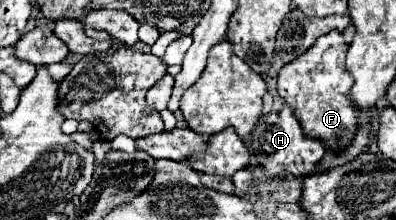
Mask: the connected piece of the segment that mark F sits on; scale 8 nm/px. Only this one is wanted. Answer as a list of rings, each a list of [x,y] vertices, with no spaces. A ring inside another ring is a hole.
[[[334,30],[320,36],[308,52],[286,64],[278,74],[278,94],[286,104],[292,106],[296,118],[302,122],[304,134],[320,140],[332,152],[344,146],[344,138],[352,142],[358,126],[358,110],[350,98],[352,76],[344,66],[346,50],[348,46],[344,44],[342,34]]]

